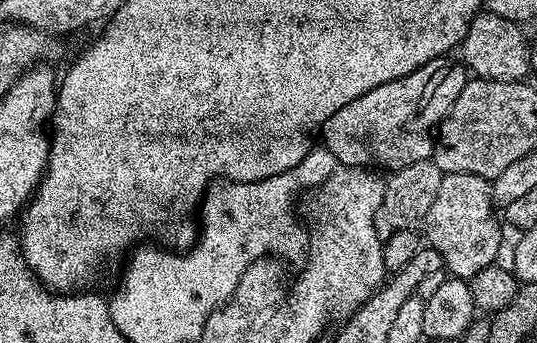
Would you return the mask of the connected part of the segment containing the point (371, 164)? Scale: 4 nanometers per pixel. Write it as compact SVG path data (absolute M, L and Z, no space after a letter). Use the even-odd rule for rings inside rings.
M450 56L437 58L416 68L416 72L408 72L408 76L380 84L333 114L322 125L320 138L326 141L324 148L332 152L339 167L381 168L393 172L430 158L438 126L446 119L446 113L468 80L465 65L452 59Z

